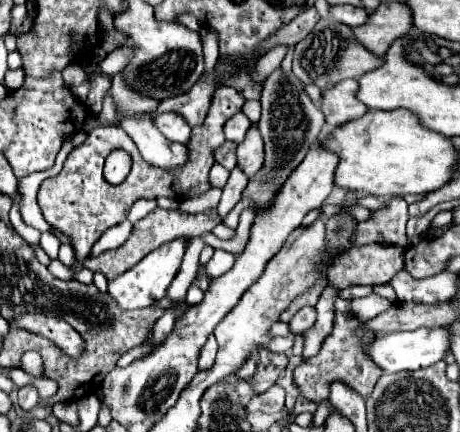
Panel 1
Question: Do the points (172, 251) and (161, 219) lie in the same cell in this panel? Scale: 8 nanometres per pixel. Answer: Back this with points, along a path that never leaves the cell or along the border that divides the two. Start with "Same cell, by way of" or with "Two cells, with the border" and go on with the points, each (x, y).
Two cells, with the border (123, 274), (135, 264), (138, 264), (149, 252), (156, 250), (164, 243), (172, 242), (179, 238), (188, 239)

